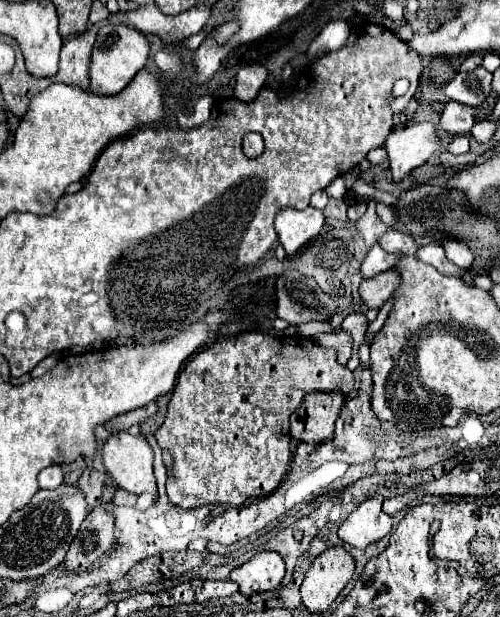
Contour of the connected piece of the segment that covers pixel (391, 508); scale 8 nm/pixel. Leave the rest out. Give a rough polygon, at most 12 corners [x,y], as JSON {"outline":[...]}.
{"outline":[[409,491],[387,499],[385,513],[395,515],[409,505]]}

